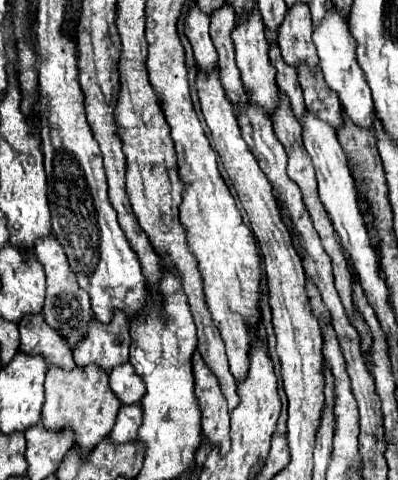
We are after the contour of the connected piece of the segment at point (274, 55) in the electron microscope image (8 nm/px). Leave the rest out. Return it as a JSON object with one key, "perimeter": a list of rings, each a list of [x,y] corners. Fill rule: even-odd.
{"perimeter":[[[270,45],[270,63],[276,69],[276,85],[278,85],[280,93],[284,93],[290,99],[292,113],[300,121],[306,113],[306,107],[304,107],[304,97],[302,97],[300,83],[296,79],[294,67],[286,67],[286,63],[282,63],[282,57],[280,57],[280,51],[276,45]]]}

